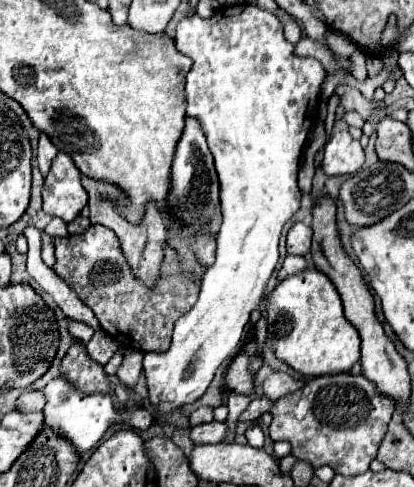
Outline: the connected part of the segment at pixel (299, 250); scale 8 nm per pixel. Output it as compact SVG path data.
M295 222L287 232L287 252L305 256L311 250L311 228L303 222Z

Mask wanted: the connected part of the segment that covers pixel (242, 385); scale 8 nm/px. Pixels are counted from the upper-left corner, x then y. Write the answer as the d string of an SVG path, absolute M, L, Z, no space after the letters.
M243 348L235 360L231 362L227 374L225 374L225 386L237 394L243 394L243 396L249 396L249 392L253 390L253 380L255 376L249 372L249 354L247 350Z

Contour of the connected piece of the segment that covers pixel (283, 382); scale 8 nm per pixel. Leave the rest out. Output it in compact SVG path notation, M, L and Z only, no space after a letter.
M275 372L273 376L269 376L265 382L263 382L263 390L265 390L265 396L271 398L271 400L279 400L283 398L285 394L291 394L299 388L303 388L307 384L307 378L301 378L301 380L295 380L293 376L285 374L285 372Z

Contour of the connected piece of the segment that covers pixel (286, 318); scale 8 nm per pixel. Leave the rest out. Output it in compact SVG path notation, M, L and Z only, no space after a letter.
M317 268L281 280L267 296L267 332L275 344L277 358L303 376L325 376L349 372L359 360L361 342L355 326L343 316L341 298L327 276Z

